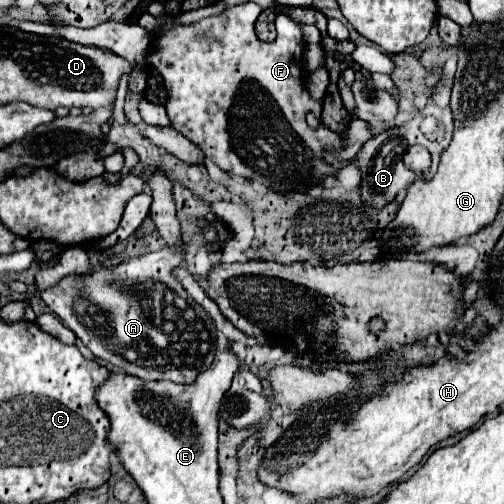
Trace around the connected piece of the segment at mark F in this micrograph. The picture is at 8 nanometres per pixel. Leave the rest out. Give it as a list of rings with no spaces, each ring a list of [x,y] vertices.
[[[254,2],[238,4],[226,8],[220,16],[210,16],[192,24],[188,28],[172,28],[158,38],[154,38],[154,50],[148,54],[148,64],[152,64],[164,78],[168,92],[166,112],[170,126],[196,142],[206,158],[210,158],[224,172],[232,172],[246,180],[260,182],[272,192],[294,194],[310,186],[326,186],[340,172],[324,160],[328,152],[344,150],[344,142],[322,122],[316,130],[306,124],[306,110],[310,110],[318,120],[322,118],[322,102],[314,100],[306,90],[306,78],[302,68],[304,56],[304,36],[302,22],[290,16],[276,16],[276,40],[262,42],[254,32],[254,22],[262,8]]]

